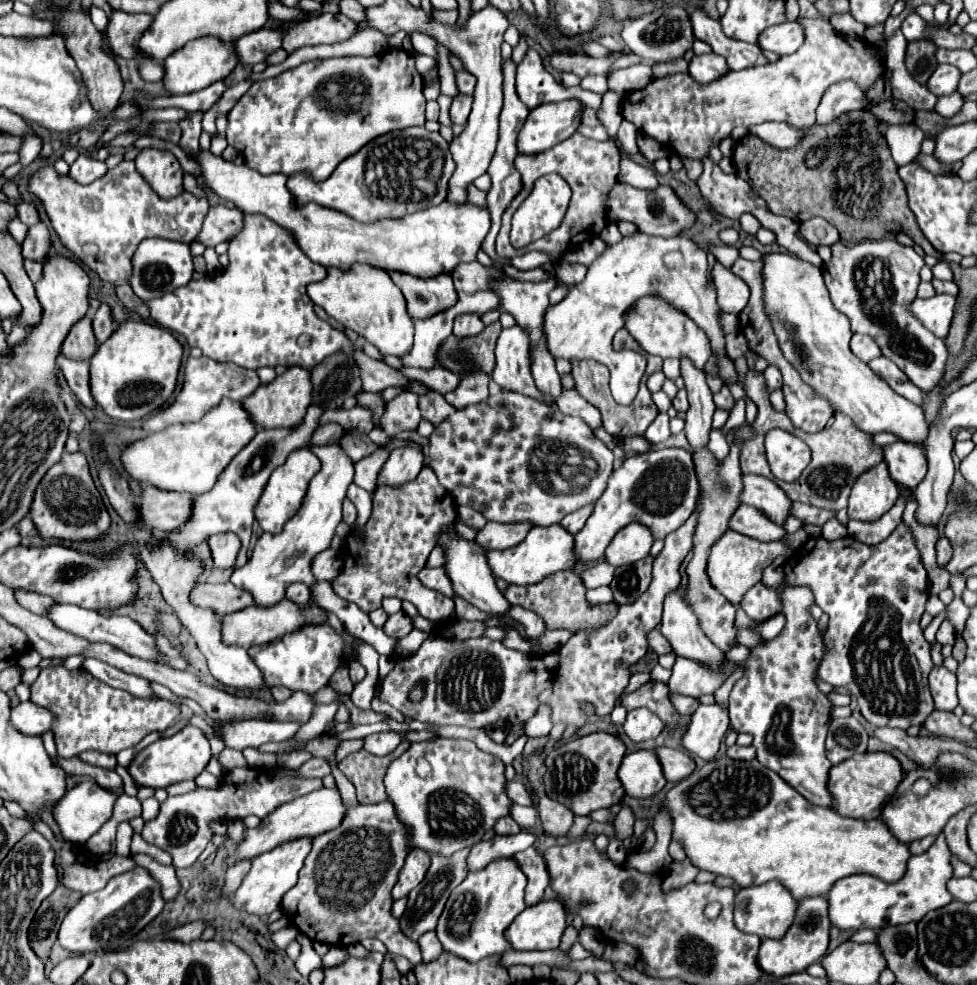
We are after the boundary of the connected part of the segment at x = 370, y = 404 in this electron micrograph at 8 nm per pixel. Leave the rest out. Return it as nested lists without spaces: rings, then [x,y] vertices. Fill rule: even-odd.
[[[360,392],[360,394],[358,394],[358,402],[374,412],[374,422],[376,422],[376,426],[378,426],[378,424],[380,424],[380,416],[382,416],[382,412],[384,412],[384,402],[382,402],[380,394]]]

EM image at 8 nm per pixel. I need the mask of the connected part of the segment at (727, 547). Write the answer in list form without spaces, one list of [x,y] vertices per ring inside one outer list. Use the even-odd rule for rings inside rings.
[[[726,530],[722,534],[722,538],[712,546],[710,554],[708,554],[708,564],[706,564],[706,574],[708,580],[712,582],[712,586],[722,592],[724,598],[728,598],[728,602],[732,604],[740,604],[744,594],[762,578],[762,570],[766,566],[772,564],[772,560],[776,556],[786,556],[790,554],[790,548],[784,546],[784,542],[758,542],[752,540],[748,536],[740,536],[738,532]]]

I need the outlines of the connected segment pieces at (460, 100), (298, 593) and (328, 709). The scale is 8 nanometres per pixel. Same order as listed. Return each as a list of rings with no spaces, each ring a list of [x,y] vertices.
[[[458,94],[458,96],[452,100],[452,108],[450,108],[450,118],[452,118],[452,122],[454,122],[454,124],[466,124],[468,114],[470,114],[470,108],[472,108],[472,96]]]
[[[290,584],[286,590],[286,598],[300,604],[300,606],[306,606],[310,600],[310,590],[304,584]]]
[[[332,702],[329,705],[318,705],[310,720],[301,726],[293,738],[302,741],[305,739],[313,739],[324,734],[327,725],[334,720],[334,716],[338,710],[338,704]]]

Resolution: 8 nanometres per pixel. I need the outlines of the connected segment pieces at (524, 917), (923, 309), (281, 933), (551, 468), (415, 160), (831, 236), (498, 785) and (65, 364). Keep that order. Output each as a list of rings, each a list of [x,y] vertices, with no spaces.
[[[542,900],[518,914],[506,930],[514,950],[552,950],[558,948],[566,930],[566,908],[560,900]]]
[[[936,294],[932,298],[916,298],[912,302],[912,312],[916,318],[938,338],[946,338],[954,314],[956,296],[950,294]]]
[[[282,928],[282,930],[278,930],[278,932],[274,932],[272,934],[272,942],[278,946],[278,948],[286,948],[292,940],[296,940],[298,938],[298,930],[294,930],[294,928]]]
[[[492,392],[488,400],[450,414],[434,428],[428,442],[428,462],[438,482],[452,494],[456,504],[480,512],[500,524],[530,522],[532,526],[558,524],[566,514],[596,502],[612,474],[612,452],[592,434],[580,418],[560,414],[556,406],[516,394]]]
[[[406,128],[374,138],[352,158],[340,162],[324,182],[312,182],[308,174],[290,174],[288,190],[298,206],[316,202],[348,214],[358,222],[378,222],[384,218],[402,218],[416,210],[436,206],[446,200],[448,180],[454,172],[454,160],[448,142],[426,128]]]
[[[810,218],[800,222],[800,234],[812,246],[832,246],[840,240],[838,230],[824,218]]]
[[[440,738],[434,742],[410,744],[410,748],[388,766],[384,786],[388,800],[394,804],[396,818],[400,818],[400,822],[408,828],[410,848],[428,850],[428,854],[452,856],[458,850],[472,848],[488,830],[494,828],[496,820],[508,816],[512,808],[512,800],[506,794],[504,762],[498,756],[480,750],[474,742],[468,740]]]
[[[64,354],[56,360],[58,372],[64,374],[70,390],[76,394],[76,398],[86,406],[86,408],[96,408],[96,402],[90,394],[90,372],[88,372],[88,362],[84,360],[70,360]]]

